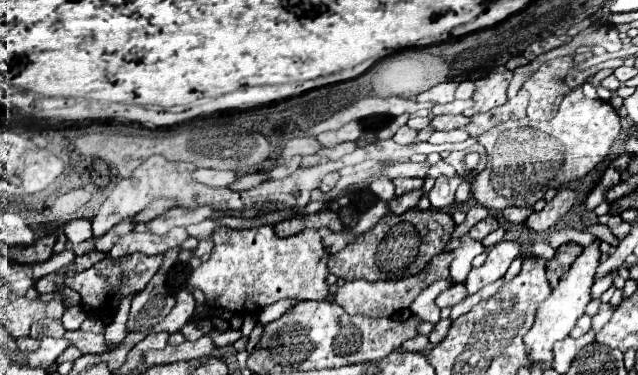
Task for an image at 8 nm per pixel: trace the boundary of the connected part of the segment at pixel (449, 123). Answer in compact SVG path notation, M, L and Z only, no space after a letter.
M435 116L431 120L431 126L435 130L459 130L459 128L465 128L469 124L469 118L467 116Z

